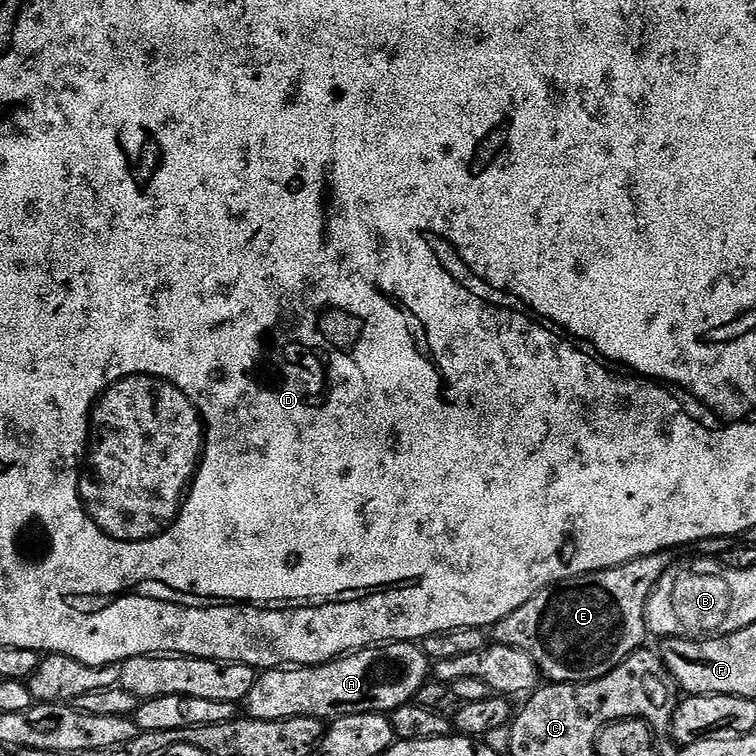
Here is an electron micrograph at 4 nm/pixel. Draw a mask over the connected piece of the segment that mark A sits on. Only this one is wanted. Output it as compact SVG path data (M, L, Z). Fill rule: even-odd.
M397 640L379 646L362 648L359 652L349 652L348 655L341 656L335 660L330 660L326 664L314 664L311 666L285 666L282 668L269 668L261 671L254 682L254 690L250 690L250 694L246 701L246 707L248 707L247 715L253 720L285 720L286 718L294 718L295 716L313 716L316 720L328 722L333 718L353 716L354 714L362 714L363 712L383 712L385 714L391 714L395 708L400 708L404 704L413 703L418 694L418 690L422 690L422 686L429 683L429 680L430 661L428 655L425 654L423 647L416 642Z

